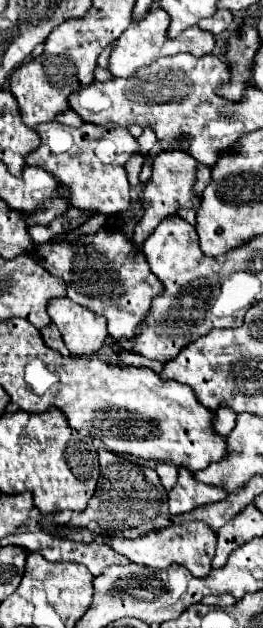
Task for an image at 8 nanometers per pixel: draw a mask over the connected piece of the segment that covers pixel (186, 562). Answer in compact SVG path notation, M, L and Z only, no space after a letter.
M183 522L183 524L177 524L177 526L169 526L169 528L163 528L163 530L149 532L141 538L133 538L133 540L113 536L111 538L111 548L115 548L119 554L131 558L131 562L149 566L153 570L163 570L169 564L177 562L177 564L183 564L193 576L203 578L211 570L211 560L215 556L215 548L217 548L217 536L203 522Z

